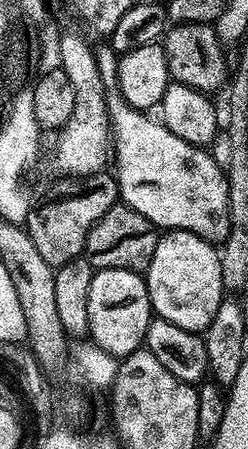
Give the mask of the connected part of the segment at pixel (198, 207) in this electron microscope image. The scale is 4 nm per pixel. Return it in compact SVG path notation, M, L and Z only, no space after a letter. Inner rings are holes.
M105 88L104 97L112 126L114 141L114 175L120 188L120 200L128 204L138 214L142 214L160 230L193 232L209 242L223 242L231 229L228 213L228 180L225 169L217 164L211 151L200 146L190 146L178 134L174 134L163 122L151 120L151 115L141 109L131 108L125 102L120 89Z

